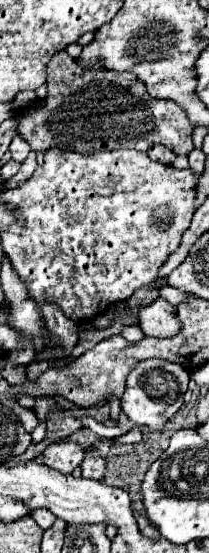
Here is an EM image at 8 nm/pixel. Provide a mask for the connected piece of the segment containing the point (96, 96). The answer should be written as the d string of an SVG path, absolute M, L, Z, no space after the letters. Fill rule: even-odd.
M59 51L47 63L47 91L45 101L37 101L21 111L17 125L19 135L29 141L33 151L51 147L77 153L113 149L147 151L155 143L169 147L177 155L193 151L193 127L185 111L175 101L151 99L135 75L107 71L103 65L79 67L73 57Z

